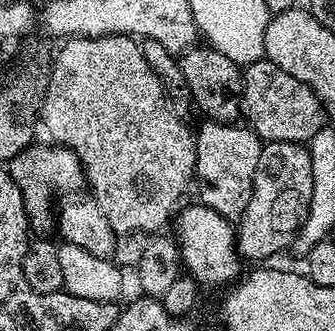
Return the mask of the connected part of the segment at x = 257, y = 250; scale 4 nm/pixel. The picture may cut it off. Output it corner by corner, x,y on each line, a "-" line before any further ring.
264,142
260,147
258,168
252,177
252,195
244,209
244,215
235,227
236,249
241,259
260,264
263,258
272,258
280,254
296,241
297,231
308,216
308,205
313,192
312,161
307,145
299,142

